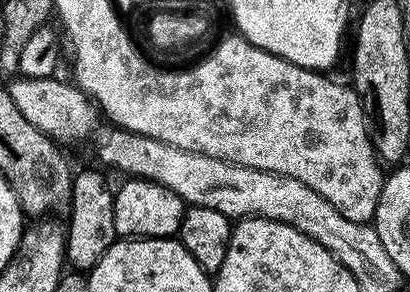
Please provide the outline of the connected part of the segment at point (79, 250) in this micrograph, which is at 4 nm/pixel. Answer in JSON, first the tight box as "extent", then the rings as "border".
{"extent":[65,168,118,270],"border":[[[88,168],[85,172],[77,171],[72,177],[70,207],[67,209],[65,248],[66,260],[73,269],[91,270],[93,266],[110,250],[118,237],[114,226],[114,188],[100,172]]]}

